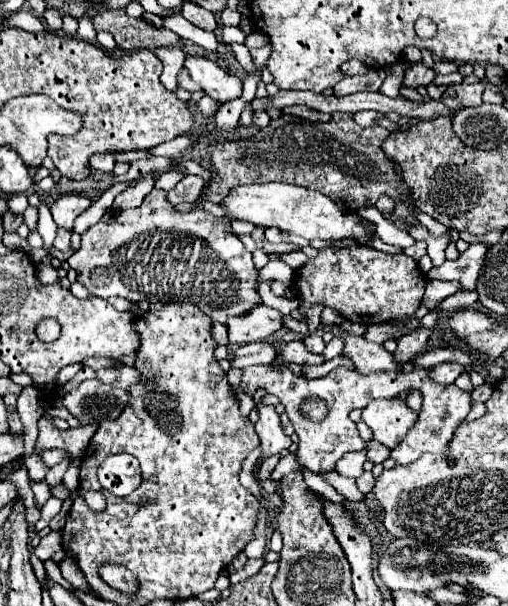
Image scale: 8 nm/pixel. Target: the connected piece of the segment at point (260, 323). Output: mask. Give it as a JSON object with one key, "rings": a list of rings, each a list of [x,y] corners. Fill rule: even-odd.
{"rings":[[[257,306],[245,316],[229,318],[229,342],[231,344],[249,344],[249,342],[263,342],[271,340],[283,328],[283,314],[269,306]]]}

